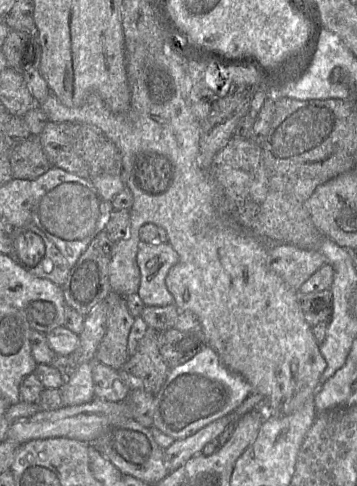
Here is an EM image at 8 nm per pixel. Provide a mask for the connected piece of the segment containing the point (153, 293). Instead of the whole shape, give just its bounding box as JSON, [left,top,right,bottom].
[137,243,178,306]

